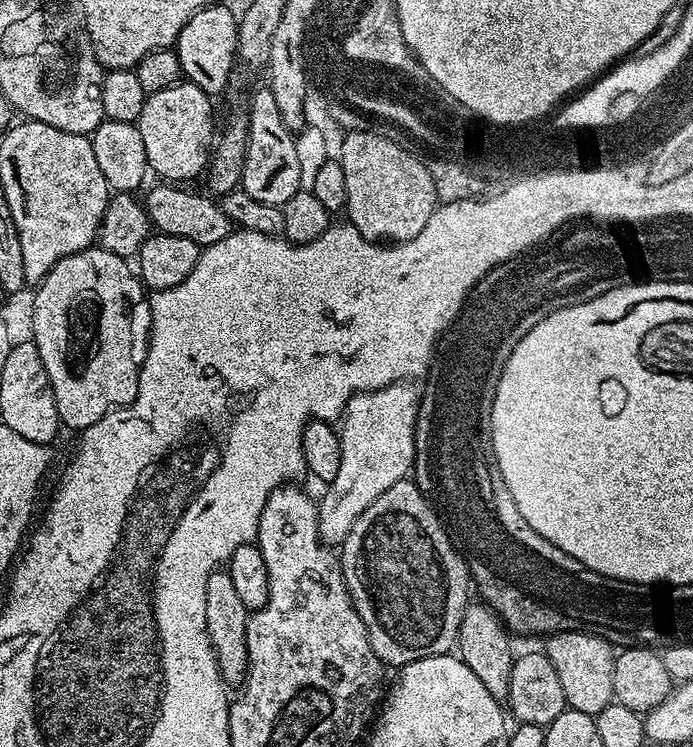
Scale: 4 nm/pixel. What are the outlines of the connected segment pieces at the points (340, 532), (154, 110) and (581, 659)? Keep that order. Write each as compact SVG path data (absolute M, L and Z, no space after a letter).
M408 382L391 384L385 388L379 388L373 392L360 392L350 398L350 402L344 407L344 415L338 424L340 433L340 445L342 446L342 466L338 466L338 478L334 478L327 485L328 493L324 497L319 497L318 507L318 530L320 539L328 546L339 546L344 543L346 534L350 534L350 529L354 522L394 482L405 479L413 471L416 459L416 415L420 409L417 389L412 389L413 385Z
M181 82L166 90L148 93L142 106L142 114L138 127L142 134L142 146L146 146L148 167L153 173L160 175L164 182L188 182L196 175L203 173L210 163L210 153L214 148L214 132L212 136L212 104L209 93L203 92L197 84Z
M553 632L547 637L542 651L550 658L558 679L562 681L562 694L566 694L566 705L573 712L595 717L614 700L614 666L617 653L603 635L592 636L586 632Z

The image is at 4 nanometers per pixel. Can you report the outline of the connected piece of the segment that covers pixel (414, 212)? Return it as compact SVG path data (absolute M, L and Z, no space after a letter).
M380 130L349 131L340 144L338 159L342 174L346 174L346 213L352 227L373 242L403 242L414 238L430 222L430 214L437 211L436 178L433 169L411 156L400 144L395 144Z

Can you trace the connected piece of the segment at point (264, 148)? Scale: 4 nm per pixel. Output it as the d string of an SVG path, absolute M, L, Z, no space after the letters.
M262 86L255 92L247 117L248 142L241 189L258 202L283 207L283 204L294 198L294 194L302 188L296 153L296 136L284 124L276 98L268 86Z

